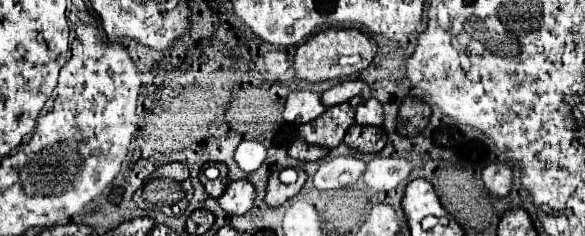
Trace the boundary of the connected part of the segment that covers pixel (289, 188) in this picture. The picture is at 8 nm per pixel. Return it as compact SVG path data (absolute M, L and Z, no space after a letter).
M298 170L298 180L294 184L282 184L278 180L278 174L270 174L268 186L266 186L266 196L264 196L266 206L270 206L270 208L282 206L286 200L290 200L292 196L296 196L300 192L300 188L304 186L306 178L308 178L306 172L304 170Z

